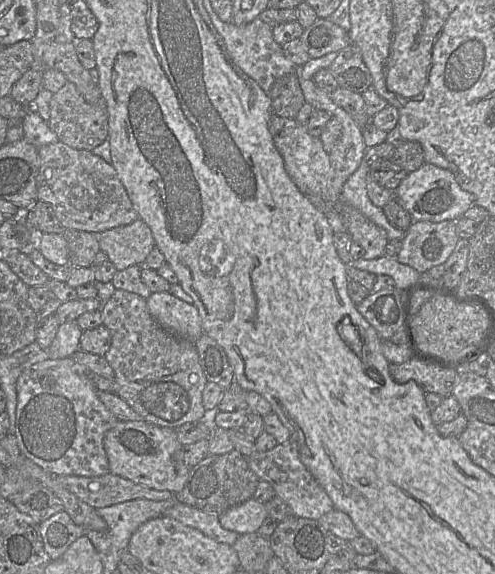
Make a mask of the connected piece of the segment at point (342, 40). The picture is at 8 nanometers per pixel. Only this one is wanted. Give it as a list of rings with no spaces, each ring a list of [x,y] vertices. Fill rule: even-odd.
[[[318,18],[299,38],[312,59],[339,52],[351,44],[348,32],[327,18]]]

